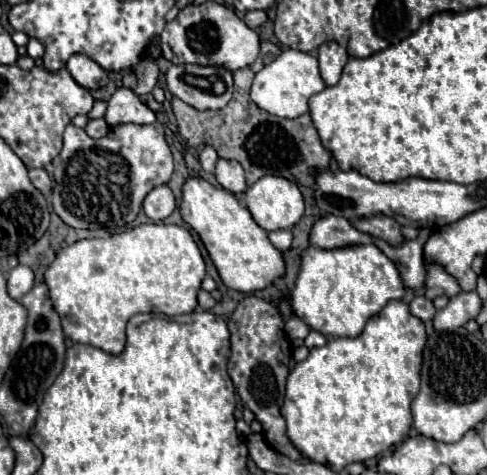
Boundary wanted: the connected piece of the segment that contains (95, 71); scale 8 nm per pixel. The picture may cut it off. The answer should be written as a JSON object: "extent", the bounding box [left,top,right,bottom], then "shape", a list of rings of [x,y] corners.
{"extent":[67,54,109,90],"shape":[[[73,54],[69,60],[67,60],[67,72],[71,74],[71,78],[87,88],[87,90],[99,90],[99,88],[105,88],[109,78],[107,78],[107,72],[95,64],[91,58],[83,56],[83,54]]]}

